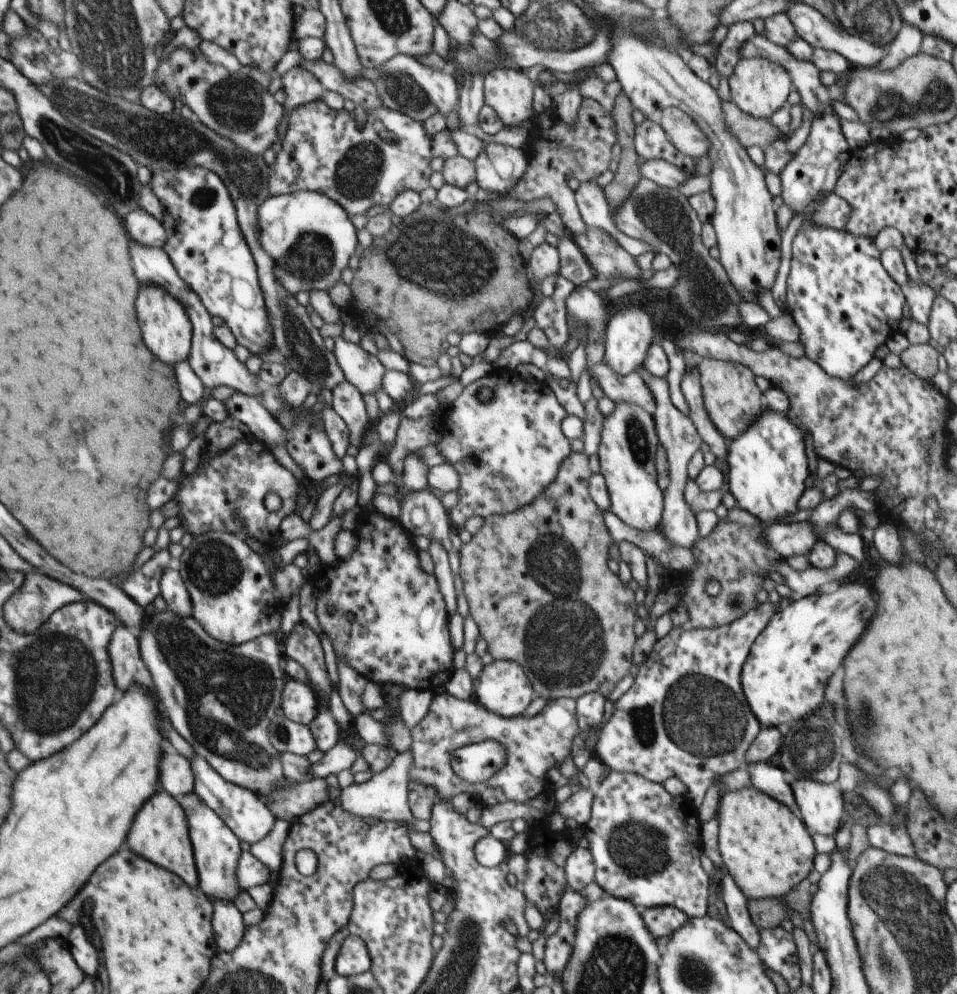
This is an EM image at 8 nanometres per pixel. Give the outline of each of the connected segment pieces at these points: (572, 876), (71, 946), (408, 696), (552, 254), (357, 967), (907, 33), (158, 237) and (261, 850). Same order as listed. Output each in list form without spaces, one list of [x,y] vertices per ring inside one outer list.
[[[576,846],[565,862],[565,877],[569,888],[579,892],[595,880],[595,862],[589,849]]]
[[[80,924],[73,926],[64,943],[82,972],[90,977],[97,974],[100,966],[98,950],[90,943]]]
[[[408,687],[399,692],[397,708],[406,726],[412,728],[426,716],[434,695],[433,691],[416,690]]]
[[[544,241],[532,252],[526,264],[528,280],[541,282],[548,276],[558,276],[560,268],[560,255],[557,247]]]
[[[350,934],[341,944],[335,958],[335,971],[343,977],[356,976],[371,970],[371,956],[365,942]]]
[[[904,24],[897,37],[889,44],[889,53],[881,62],[882,70],[894,70],[905,59],[920,53],[922,37],[920,30]]]
[[[144,209],[128,214],[124,222],[128,222],[128,234],[132,234],[132,238],[144,246],[164,248],[165,242],[170,238],[162,222]]]
[[[276,819],[274,828],[258,842],[250,844],[250,853],[270,871],[279,871],[283,861],[283,844],[288,836],[291,822]]]

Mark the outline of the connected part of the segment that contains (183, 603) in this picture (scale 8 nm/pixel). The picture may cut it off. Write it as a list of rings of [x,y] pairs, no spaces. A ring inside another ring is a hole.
[[[166,569],[160,579],[161,595],[167,601],[167,608],[181,617],[193,616],[193,602],[184,579],[174,569]]]

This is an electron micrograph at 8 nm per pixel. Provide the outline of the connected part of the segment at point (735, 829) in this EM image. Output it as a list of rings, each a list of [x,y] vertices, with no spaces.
[[[755,786],[724,792],[717,821],[723,866],[747,899],[783,898],[812,872],[817,850],[802,818]]]

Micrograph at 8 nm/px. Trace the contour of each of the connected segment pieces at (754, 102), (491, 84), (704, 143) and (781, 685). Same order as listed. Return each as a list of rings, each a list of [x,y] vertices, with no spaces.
[[[762,57],[742,59],[734,72],[728,77],[731,90],[731,101],[746,114],[757,119],[770,119],[772,114],[784,106],[794,89],[788,71],[779,63],[770,62]]]
[[[508,68],[488,70],[484,81],[484,102],[500,117],[503,126],[518,126],[522,122],[533,122],[537,113],[533,108],[535,83],[524,73]]]
[[[678,107],[662,110],[660,126],[668,140],[685,155],[700,158],[709,150],[709,140],[700,125]]]
[[[844,584],[830,594],[822,592],[804,600],[791,600],[782,606],[781,612],[773,615],[768,626],[757,636],[741,672],[745,697],[762,726],[780,726],[784,722],[800,721],[824,702],[824,690],[828,682],[826,678],[830,678],[842,664],[854,638],[862,632],[862,628],[866,628],[874,610],[876,602],[872,600],[868,588],[858,584]]]

